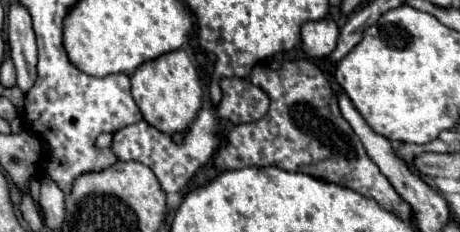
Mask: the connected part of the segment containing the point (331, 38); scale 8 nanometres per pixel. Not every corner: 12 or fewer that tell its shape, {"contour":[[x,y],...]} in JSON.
{"contour":[[333,19],[309,21],[301,47],[311,59],[325,59],[337,45]]}

